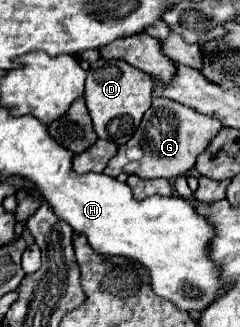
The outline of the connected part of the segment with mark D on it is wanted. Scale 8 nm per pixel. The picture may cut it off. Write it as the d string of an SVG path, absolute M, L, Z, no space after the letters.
M98 60L90 66L86 78L86 106L90 110L98 138L112 140L118 146L124 146L134 130L138 128L144 112L152 102L154 80L150 74L126 64L124 60Z

